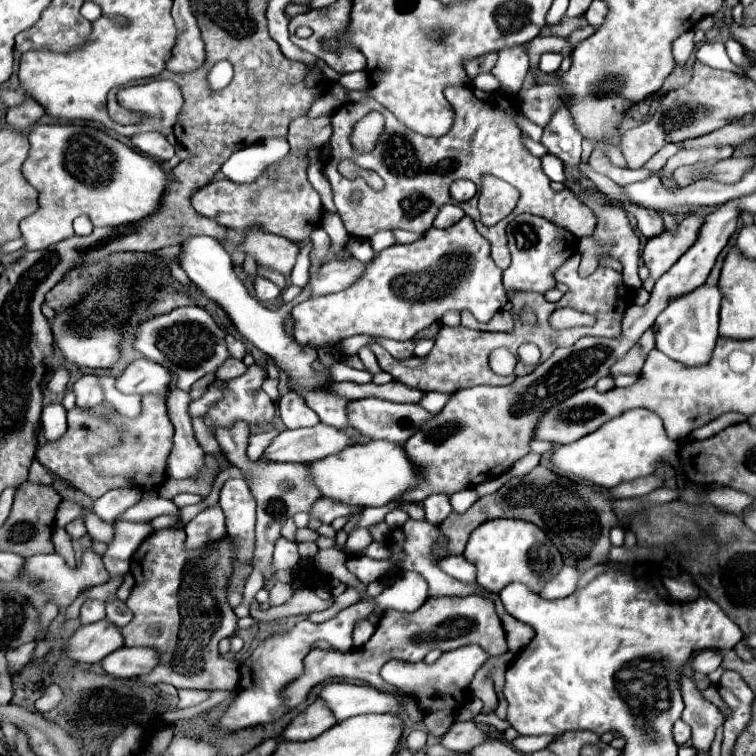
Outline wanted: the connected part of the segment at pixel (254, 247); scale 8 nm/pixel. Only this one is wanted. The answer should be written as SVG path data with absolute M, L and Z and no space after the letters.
M247 231L245 241L239 245L239 249L243 253L251 253L255 261L279 271L281 275L291 273L299 253L299 247L293 241L263 231Z

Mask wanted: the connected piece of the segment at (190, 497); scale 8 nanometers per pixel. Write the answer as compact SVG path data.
M181 493L173 499L173 502L178 508L182 508L187 505L194 505L201 503L204 500L204 497L196 494L190 493Z

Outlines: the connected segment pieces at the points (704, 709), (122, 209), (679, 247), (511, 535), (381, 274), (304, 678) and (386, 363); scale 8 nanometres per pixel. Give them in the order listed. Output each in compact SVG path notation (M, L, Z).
M683 671L679 677L679 685L681 685L681 693L683 693L683 703L685 703L681 719L691 727L693 749L697 751L697 755L701 755L711 749L711 743L715 737L715 727L723 721L723 715L711 701L707 701L697 691L693 679L689 675L685 675Z
M35 125L29 133L29 143L29 157L21 171L23 177L39 191L39 209L21 221L21 239L25 241L25 251L39 251L51 243L71 237L71 223L77 215L87 215L93 227L119 227L147 219L161 209L159 203L163 201L165 189L171 183L169 173L163 171L159 161L133 151L101 129L91 125Z
M703 213L689 215L679 223L677 235L665 231L663 237L655 237L647 241L647 245L641 251L641 259L649 269L651 281L659 279L675 265L679 255L683 255L683 251L687 251L687 247L695 241L701 223L703 223Z
M493 519L493 521L481 523L469 535L469 541L467 541L467 547L465 547L463 557L477 567L477 583L483 589L487 589L489 593L499 593L505 585L509 585L513 581L527 585L533 593L541 593L541 589L545 587L545 583L551 581L561 571L561 567L563 567L561 553L551 543L551 539L547 539L547 535L539 527L535 527L533 523L519 521L519 519Z
M465 215L447 229L431 227L415 243L383 249L345 291L310 298L294 306L293 337L315 349L331 347L359 333L409 341L439 321L447 311L463 309L471 311L477 321L487 323L507 303L501 273L491 259L489 241L475 229L473 219Z
M469 595L469 597L429 597L417 611L413 613L401 613L395 609L383 611L377 629L373 637L359 649L351 649L347 653L343 651L323 651L323 649L313 649L305 657L305 669L303 673L293 679L287 687L281 691L281 699L285 707L295 707L305 701L307 693L311 687L317 683L323 683L325 679L359 679L375 689L391 689L381 677L379 669L391 661L391 659L401 659L401 661L423 661L423 657L433 651L453 651L465 645L479 645L483 647L489 655L503 655L507 653L507 641L505 641L505 631L501 627L501 621L495 613L495 607L489 599L481 595Z
M459 325L459 327L441 327L429 355L409 357L409 359L403 359L403 361L391 357L377 343L369 345L369 349L375 353L381 369L385 373L393 375L395 381L405 383L407 387L421 389L421 391L447 391L447 393L459 391L459 389L465 389L465 387L477 387L477 385L493 385L493 387L509 385L509 383L513 383L515 377L527 375L535 369L533 365L525 365L525 363L517 361L517 367L515 367L513 375L509 375L509 377L495 375L487 365L487 355L489 355L489 351L497 349L497 347L507 347L507 349L511 349L511 353L515 353L517 351L515 331L513 333L481 333L481 331L465 329L463 325Z

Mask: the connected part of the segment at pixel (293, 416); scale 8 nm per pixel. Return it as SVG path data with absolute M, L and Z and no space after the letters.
M289 391L279 399L279 413L287 429L293 429L293 425L313 427L319 423L319 417L315 415L315 411L305 407L303 399L299 399L299 395L293 395L293 391Z

